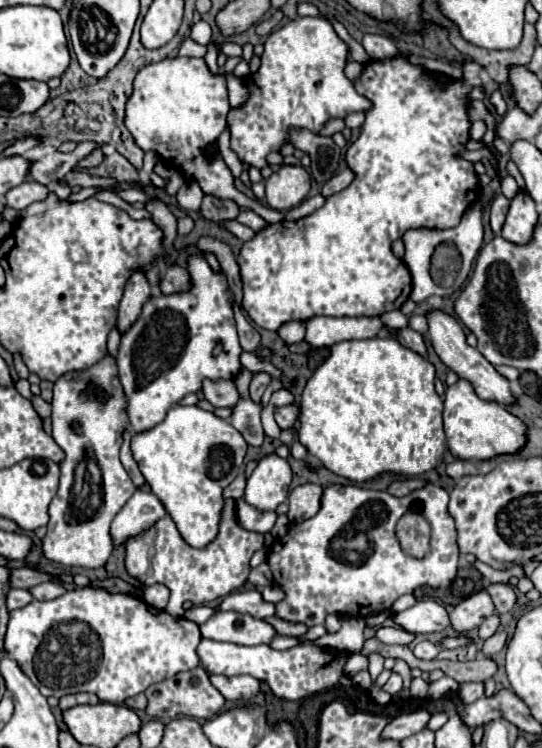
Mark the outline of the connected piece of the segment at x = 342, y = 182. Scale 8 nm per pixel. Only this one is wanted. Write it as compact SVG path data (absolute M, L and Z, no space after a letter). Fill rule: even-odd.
M343 169L341 173L333 175L329 181L325 181L325 183L323 183L321 195L323 195L323 197L331 197L331 195L339 193L341 189L345 189L351 181L353 181L353 171L351 171L351 169Z

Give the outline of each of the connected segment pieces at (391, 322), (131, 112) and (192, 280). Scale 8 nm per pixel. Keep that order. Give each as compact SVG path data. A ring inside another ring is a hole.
M391 311L391 313L383 313L381 321L391 327L391 329L403 329L407 325L407 317L401 311Z
M175 57L143 67L133 83L133 95L127 101L125 125L143 151L157 151L167 167L177 169L187 179L201 185L203 193L233 199L239 207L247 207L261 215L268 224L284 219L283 213L249 199L233 187L233 175L221 159L211 161L207 147L215 143L227 125L229 101L223 75L211 75L203 58Z
M195 253L187 257L187 273L189 273L189 289L185 293L171 293L171 295L151 295L145 301L141 315L137 321L121 335L119 345L119 379L125 389L129 401L129 421L133 431L145 431L165 419L165 413L171 405L177 405L187 393L199 393L201 381L211 379L235 379L241 371L241 345L235 327L233 315L233 291L227 283L223 271L213 271L203 253ZM221 345L223 349L215 355L215 347Z

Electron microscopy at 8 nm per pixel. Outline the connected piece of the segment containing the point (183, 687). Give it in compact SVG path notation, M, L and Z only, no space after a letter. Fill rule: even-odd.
M203 667L185 671L185 673L177 673L171 679L155 683L145 691L145 695L149 699L145 713L149 717L163 721L163 723L167 723L167 719L177 719L181 715L183 717L195 717L195 719L211 719L221 711L221 707L225 703L225 697L211 685Z

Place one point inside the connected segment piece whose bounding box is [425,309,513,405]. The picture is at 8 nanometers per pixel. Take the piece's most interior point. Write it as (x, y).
(447, 337)

